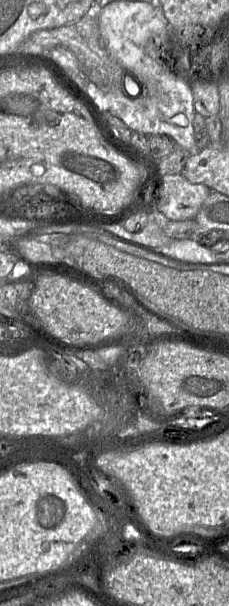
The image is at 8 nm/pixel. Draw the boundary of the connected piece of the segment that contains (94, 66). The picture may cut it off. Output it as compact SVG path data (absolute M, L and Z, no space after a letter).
M84 16L72 24L35 31L30 35L30 40L43 48L62 47L69 49L77 57L88 80L103 93L107 93L109 90L120 90L128 99L138 98L140 94L145 93L145 84L117 63L106 48L98 25L98 16Z

